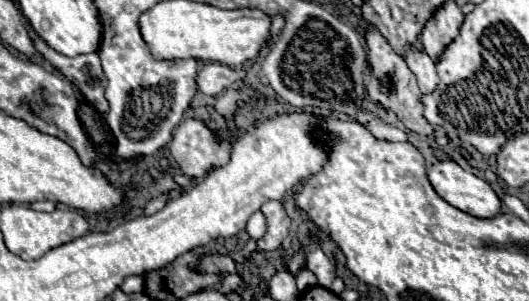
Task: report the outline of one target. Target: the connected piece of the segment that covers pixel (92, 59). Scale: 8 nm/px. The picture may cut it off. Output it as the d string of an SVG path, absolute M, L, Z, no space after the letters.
M27 25L29 35L35 41L37 51L53 65L57 67L69 81L73 81L79 91L87 97L87 101L91 101L95 105L95 109L99 113L107 113L109 111L109 103L103 97L105 91L105 75L101 71L101 63L99 63L99 55L97 53L87 53L87 55L77 55L77 57L65 57L57 51L53 51L51 47L47 47Z

